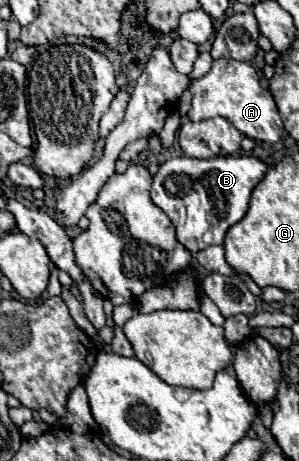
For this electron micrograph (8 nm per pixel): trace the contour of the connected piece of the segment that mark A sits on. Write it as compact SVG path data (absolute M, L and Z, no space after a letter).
M219 58L213 62L211 70L203 78L191 82L189 90L193 94L193 104L191 104L191 110L187 116L193 122L223 116L243 136L247 136L251 140L263 140L263 142L277 142L283 134L283 122L277 112L277 104L275 104L271 92L261 86L257 70L253 68L251 62Z

